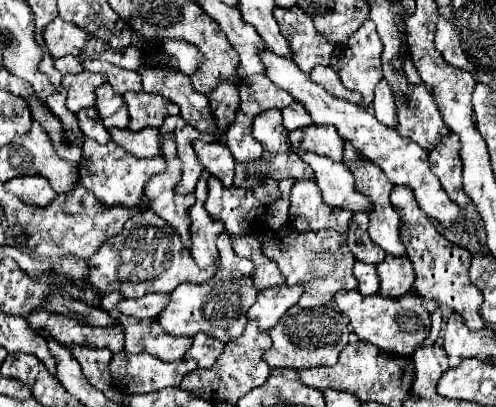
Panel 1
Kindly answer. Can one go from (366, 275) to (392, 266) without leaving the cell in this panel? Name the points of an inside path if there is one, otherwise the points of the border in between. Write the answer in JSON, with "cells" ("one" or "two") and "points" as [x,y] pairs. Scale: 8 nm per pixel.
{"cells":"two","points":[[376,266],[379,280],[378,294]]}

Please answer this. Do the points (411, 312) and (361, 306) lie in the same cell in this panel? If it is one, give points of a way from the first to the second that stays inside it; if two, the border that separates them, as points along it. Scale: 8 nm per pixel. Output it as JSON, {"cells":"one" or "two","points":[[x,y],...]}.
{"cells":"one","points":[[398,308]]}

